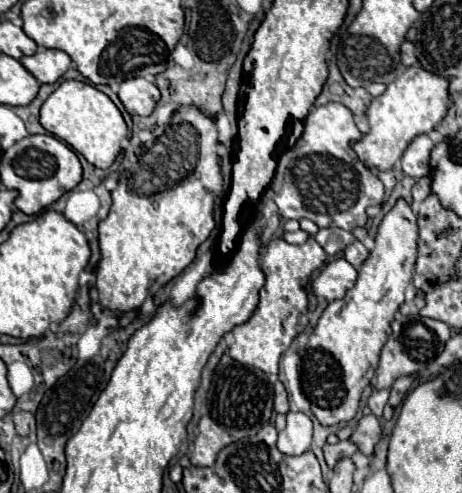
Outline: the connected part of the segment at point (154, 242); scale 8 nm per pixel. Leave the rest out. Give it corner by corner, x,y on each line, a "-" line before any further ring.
195,107
171,109
169,117
159,109
155,109
151,117
133,115
131,141
121,161
123,175
117,189
111,191
113,205
109,215
99,223
101,261
97,267
95,287
103,309
111,309
117,315
137,311
149,295
169,283
195,259
197,247
215,227
213,199
223,187
217,145
215,119
199,113

